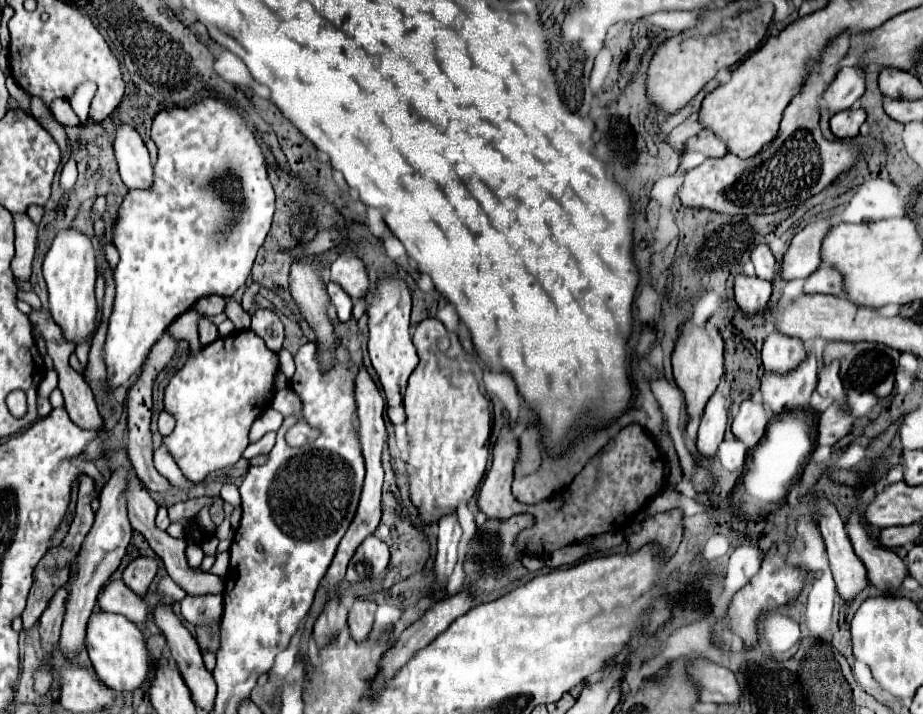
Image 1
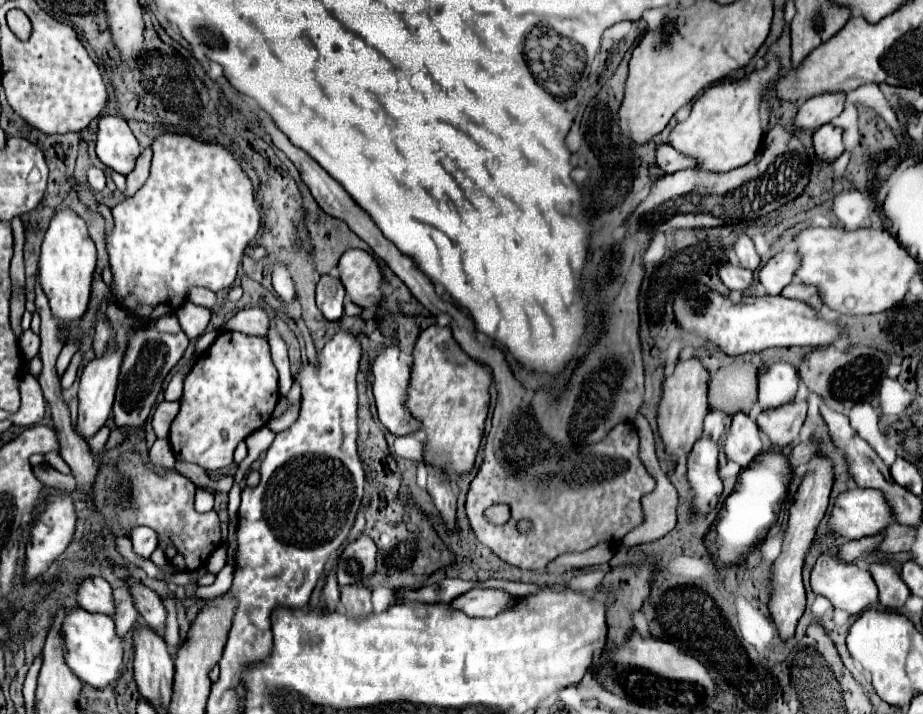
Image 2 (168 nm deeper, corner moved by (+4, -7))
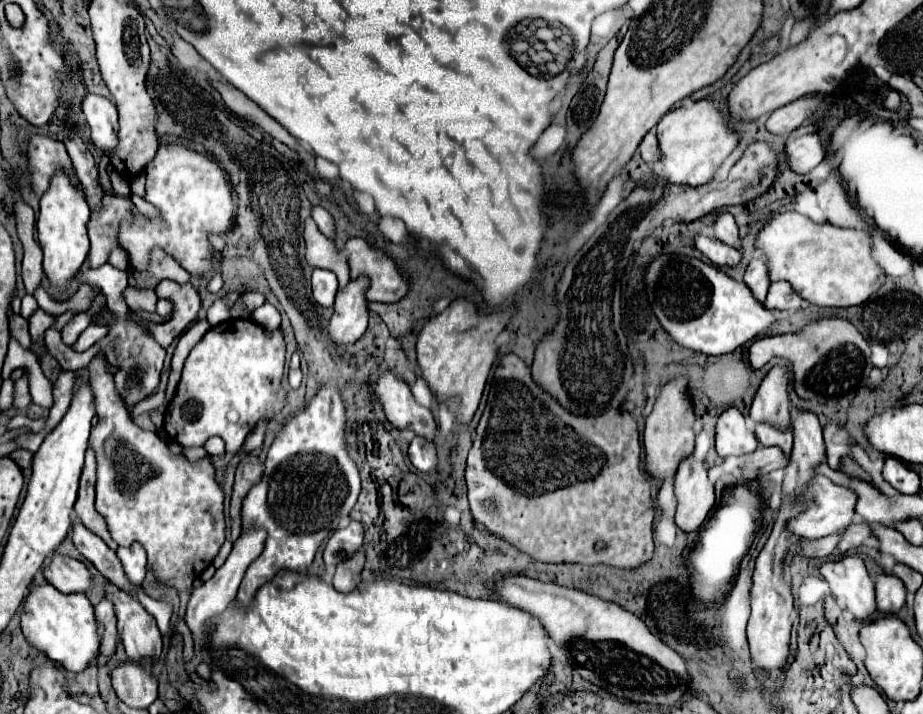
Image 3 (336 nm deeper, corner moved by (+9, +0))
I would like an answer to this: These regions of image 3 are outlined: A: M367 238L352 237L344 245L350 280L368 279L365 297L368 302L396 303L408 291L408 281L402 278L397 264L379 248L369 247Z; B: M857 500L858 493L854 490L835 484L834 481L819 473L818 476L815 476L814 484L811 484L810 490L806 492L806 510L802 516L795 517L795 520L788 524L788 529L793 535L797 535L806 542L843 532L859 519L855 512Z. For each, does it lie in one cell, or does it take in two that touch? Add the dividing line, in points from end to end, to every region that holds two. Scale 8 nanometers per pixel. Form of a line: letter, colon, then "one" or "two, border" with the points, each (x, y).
A: one
B: one

